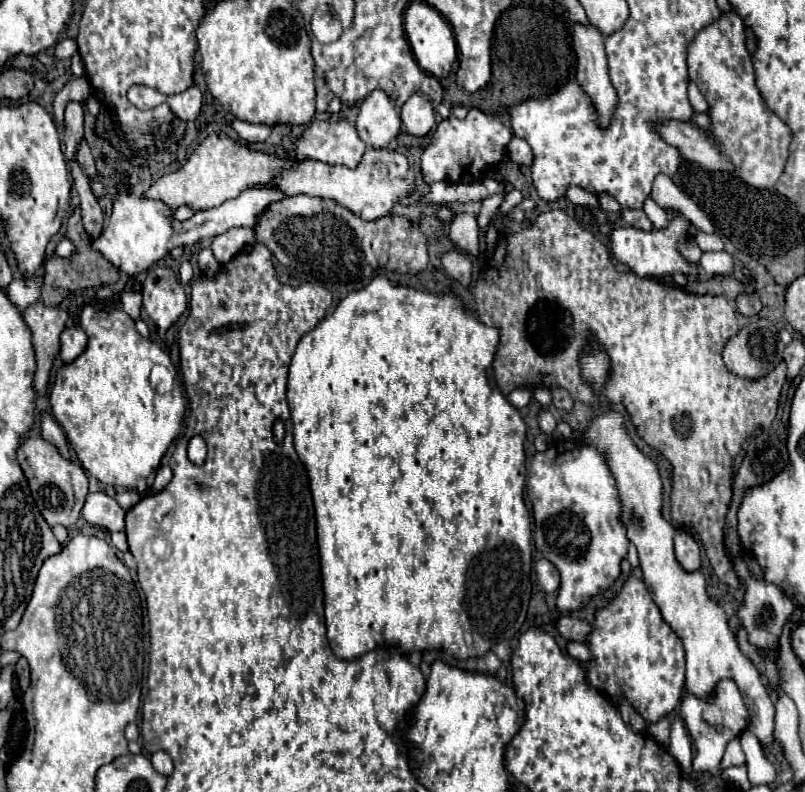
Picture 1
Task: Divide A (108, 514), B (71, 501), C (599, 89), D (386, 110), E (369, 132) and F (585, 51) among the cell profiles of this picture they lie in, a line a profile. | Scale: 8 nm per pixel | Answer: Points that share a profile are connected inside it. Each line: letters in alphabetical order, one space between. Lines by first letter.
A
B
C F
D E

